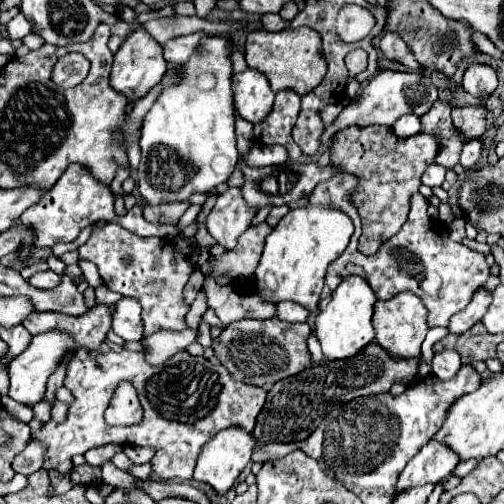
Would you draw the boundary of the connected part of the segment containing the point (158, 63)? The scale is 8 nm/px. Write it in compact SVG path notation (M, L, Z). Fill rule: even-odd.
M137 29L137 31L133 31L125 39L125 43L115 53L115 61L113 61L109 85L117 93L125 95L129 99L129 105L133 105L135 101L143 99L149 93L149 89L155 87L163 79L165 71L167 71L167 63L163 59L163 49L159 47L159 43L145 29Z

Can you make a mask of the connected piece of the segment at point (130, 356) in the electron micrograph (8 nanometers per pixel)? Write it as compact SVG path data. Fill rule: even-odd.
M79 349L71 359L65 377L65 387L75 399L67 411L67 419L61 423L47 421L41 429L31 433L31 441L39 441L47 447L43 469L47 473L55 471L69 475L73 469L73 455L105 443L125 443L155 447L151 464L157 477L179 481L191 479L201 447L225 427L241 427L251 433L267 395L261 387L234 381L222 365L218 367L218 375L215 375L209 367L197 367L199 373L195 373L195 363L198 363L198 357L189 355L187 351L175 353L167 363L151 367L143 359L143 353L107 351L93 357L91 353ZM119 381L133 383L139 393L143 421L137 425L111 427L103 419L111 393Z

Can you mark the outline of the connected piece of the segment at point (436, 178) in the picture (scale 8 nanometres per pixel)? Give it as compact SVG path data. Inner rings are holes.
M431 163L431 165L425 169L421 181L423 181L425 185L429 185L429 187L437 187L437 185L441 185L441 183L445 181L445 171L447 171L445 167L441 167L441 165L437 165L437 163Z

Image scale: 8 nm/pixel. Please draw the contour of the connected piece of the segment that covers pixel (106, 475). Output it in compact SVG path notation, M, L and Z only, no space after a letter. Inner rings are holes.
M111 461L105 462L101 466L102 481L113 487L121 487L122 489L137 488L137 479L129 473L117 469Z

